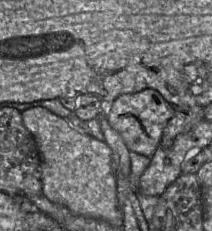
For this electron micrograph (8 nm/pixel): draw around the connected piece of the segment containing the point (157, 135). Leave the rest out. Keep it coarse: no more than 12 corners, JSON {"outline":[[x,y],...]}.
{"outline":[[147,88],[106,106],[129,151],[151,158],[174,106]]}

